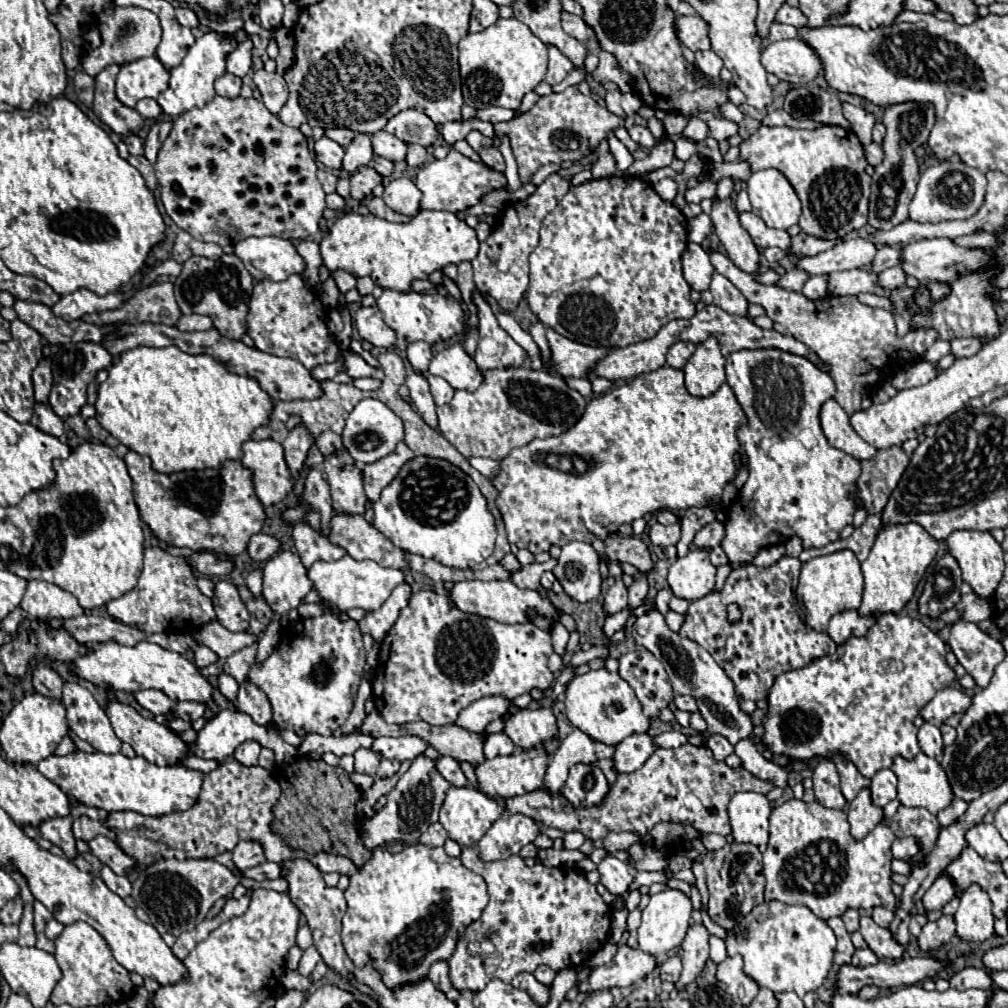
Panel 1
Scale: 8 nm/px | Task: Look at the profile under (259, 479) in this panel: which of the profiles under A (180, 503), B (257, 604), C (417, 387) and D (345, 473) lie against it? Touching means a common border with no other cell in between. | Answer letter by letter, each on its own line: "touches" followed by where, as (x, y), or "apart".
A: touches (251, 482)
B: apart
C: apart
D: apart

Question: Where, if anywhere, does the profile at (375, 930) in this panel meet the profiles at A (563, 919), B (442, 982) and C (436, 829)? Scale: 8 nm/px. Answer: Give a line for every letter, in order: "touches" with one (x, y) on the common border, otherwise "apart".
A: touches (482, 910)
B: touches (433, 965)
C: touches (429, 845)

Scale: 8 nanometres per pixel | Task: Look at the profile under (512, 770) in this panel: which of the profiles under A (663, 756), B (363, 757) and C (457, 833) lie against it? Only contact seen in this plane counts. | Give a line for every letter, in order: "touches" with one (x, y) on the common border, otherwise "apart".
A: touches (523, 793)
B: apart
C: touches (489, 795)

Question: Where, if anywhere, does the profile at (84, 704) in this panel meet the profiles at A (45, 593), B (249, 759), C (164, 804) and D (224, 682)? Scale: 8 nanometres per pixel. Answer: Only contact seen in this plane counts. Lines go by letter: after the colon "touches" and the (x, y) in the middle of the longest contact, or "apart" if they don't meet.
A: apart
B: apart
C: touches (108, 753)
D: apart

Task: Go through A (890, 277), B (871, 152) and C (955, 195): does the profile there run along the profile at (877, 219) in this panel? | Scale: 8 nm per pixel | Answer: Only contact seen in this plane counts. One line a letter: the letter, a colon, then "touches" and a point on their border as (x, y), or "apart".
A: apart
B: touches (883, 155)
C: touches (914, 195)

